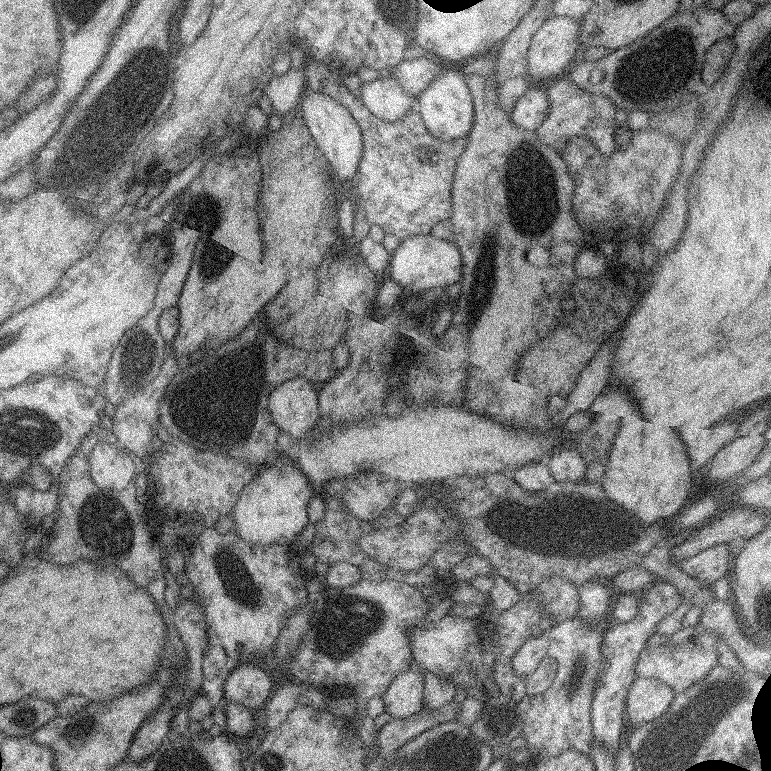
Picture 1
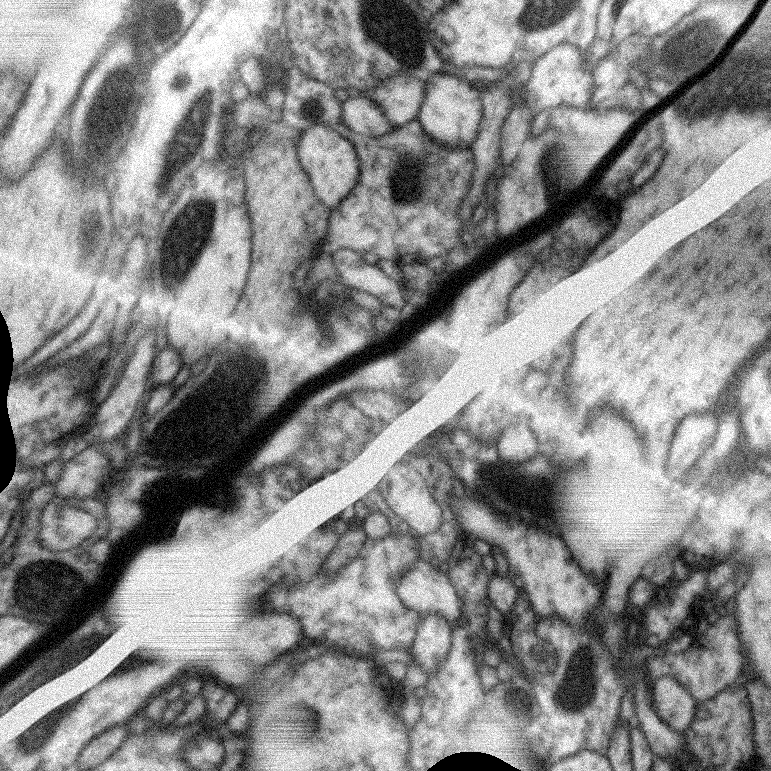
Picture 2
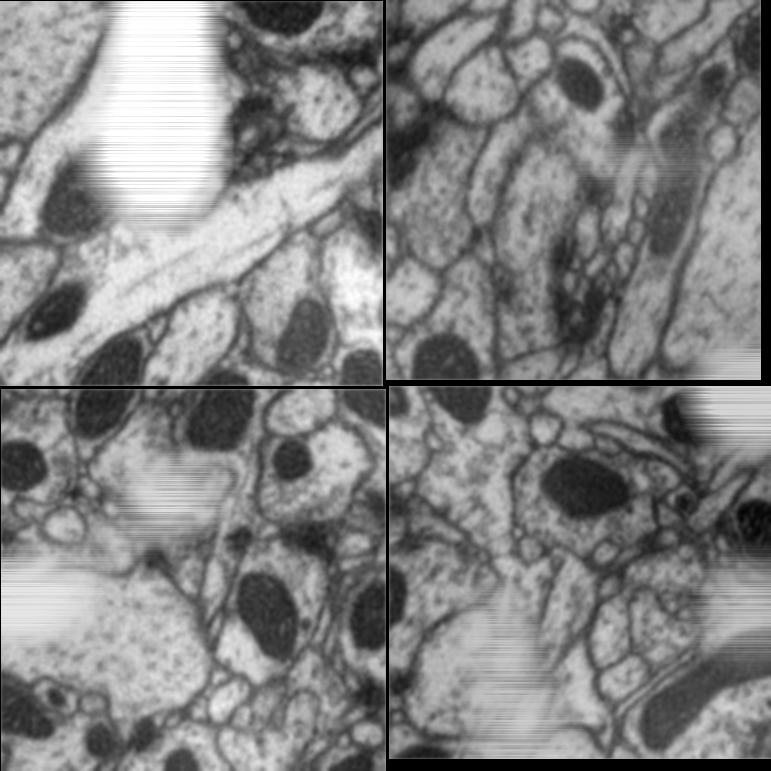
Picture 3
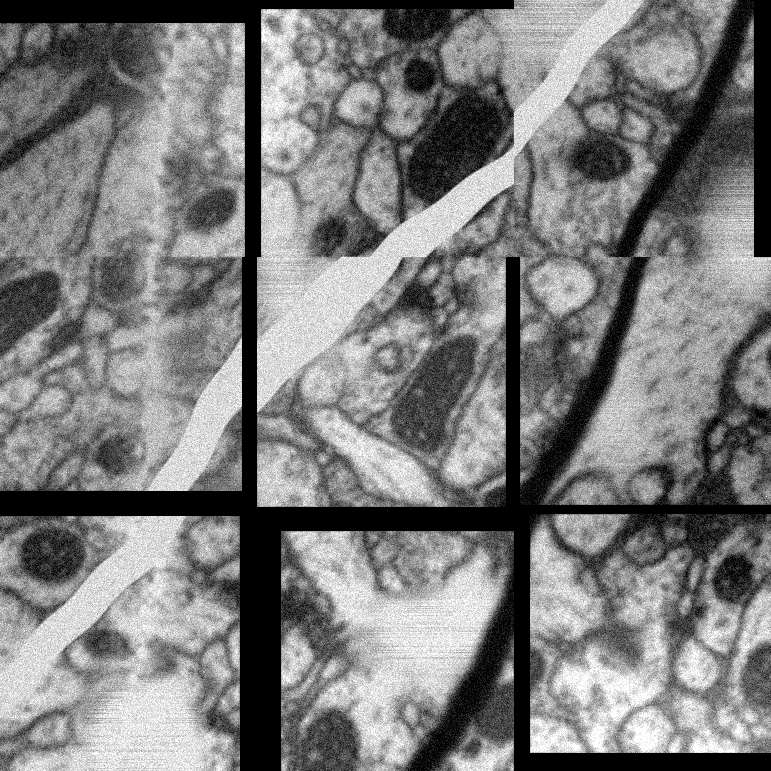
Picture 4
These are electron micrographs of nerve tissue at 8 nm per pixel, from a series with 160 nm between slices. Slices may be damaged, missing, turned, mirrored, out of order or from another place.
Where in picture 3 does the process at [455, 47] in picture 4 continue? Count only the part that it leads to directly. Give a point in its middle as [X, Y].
[483, 87]

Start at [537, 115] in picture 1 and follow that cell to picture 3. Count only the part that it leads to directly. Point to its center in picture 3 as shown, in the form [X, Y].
[530, 58]

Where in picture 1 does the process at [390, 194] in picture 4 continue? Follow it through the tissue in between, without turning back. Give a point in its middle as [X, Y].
[336, 131]

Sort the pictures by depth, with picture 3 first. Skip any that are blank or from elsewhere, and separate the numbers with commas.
3, 1, 2, 4

